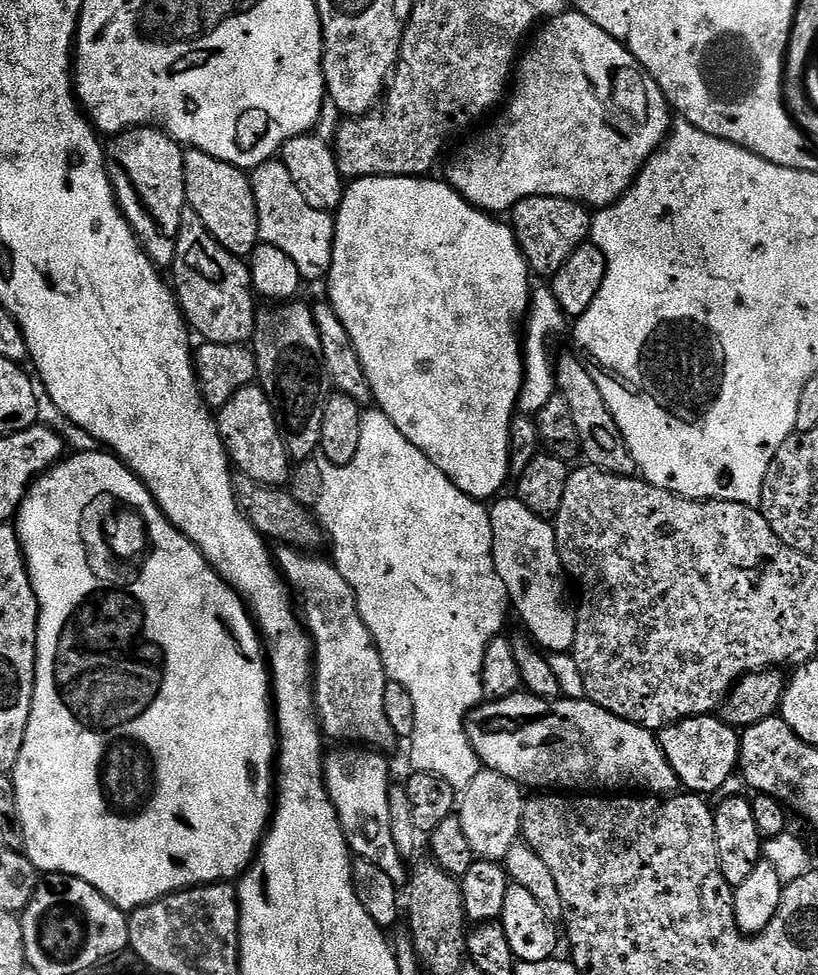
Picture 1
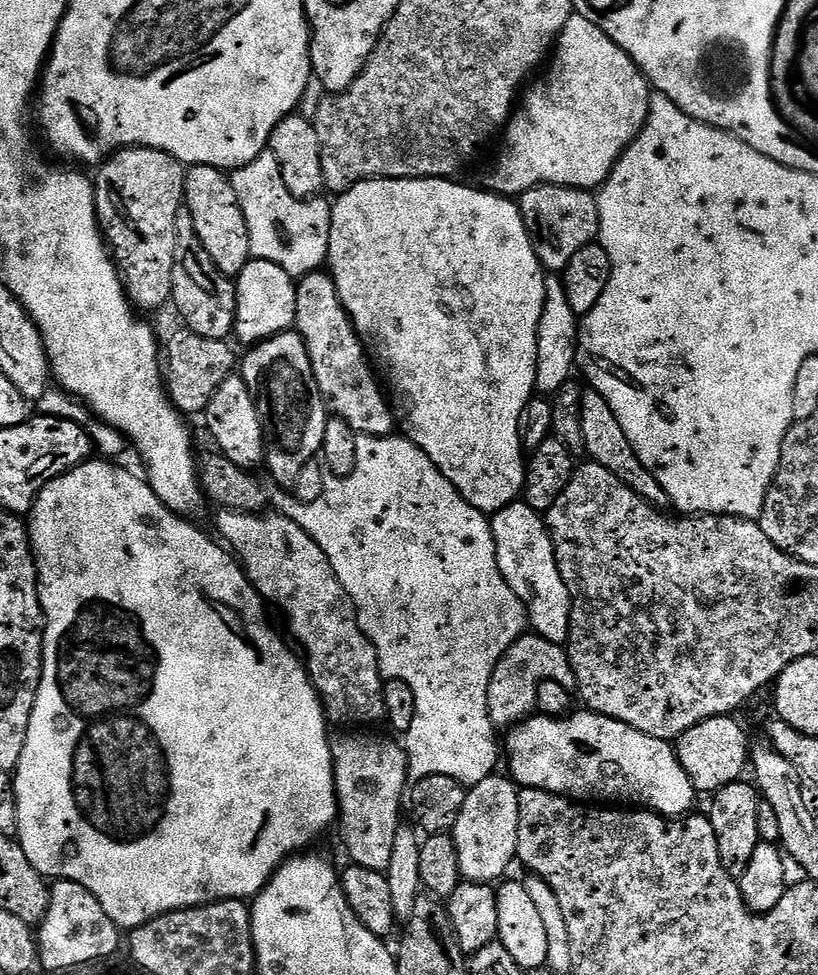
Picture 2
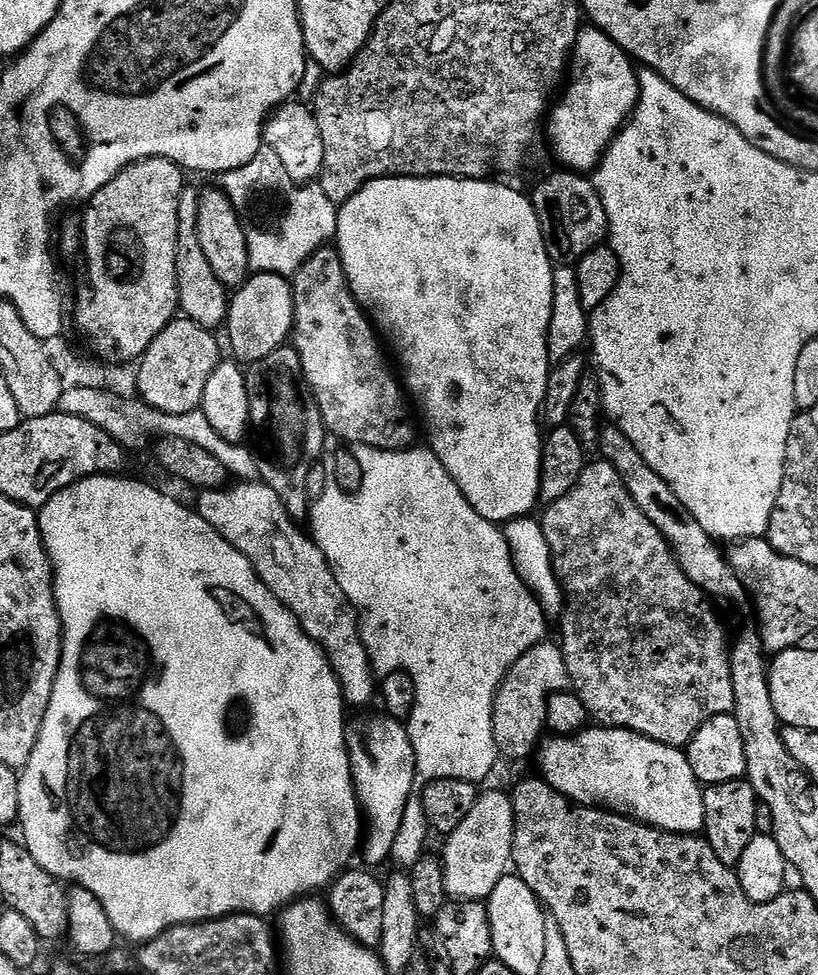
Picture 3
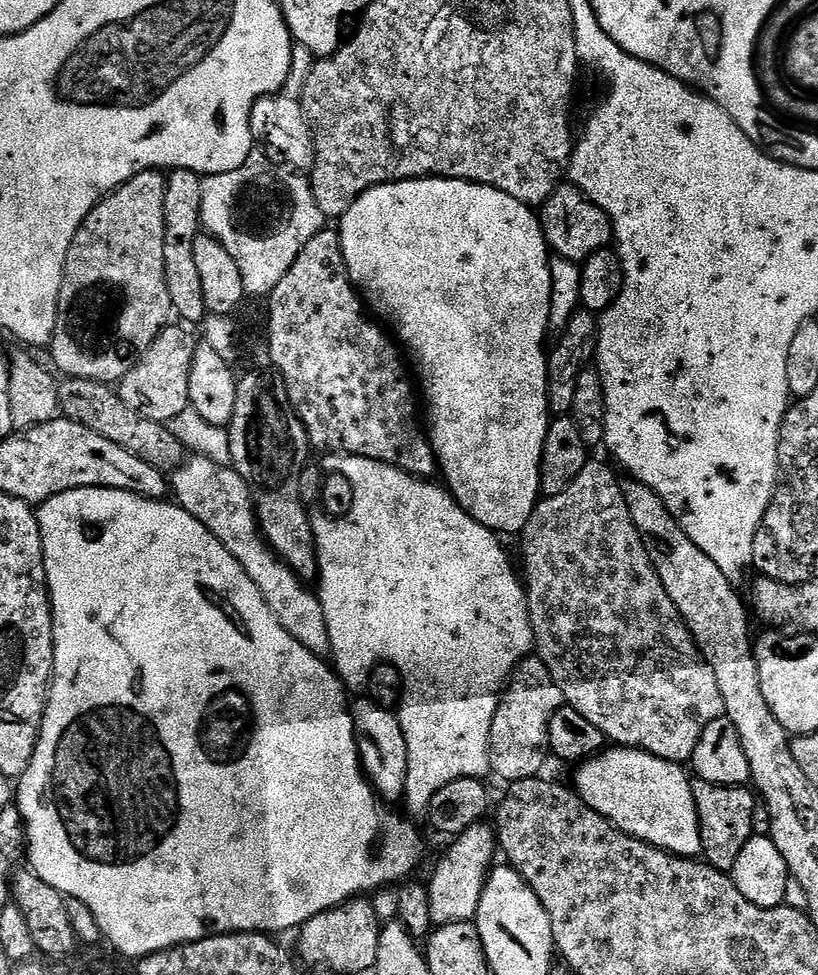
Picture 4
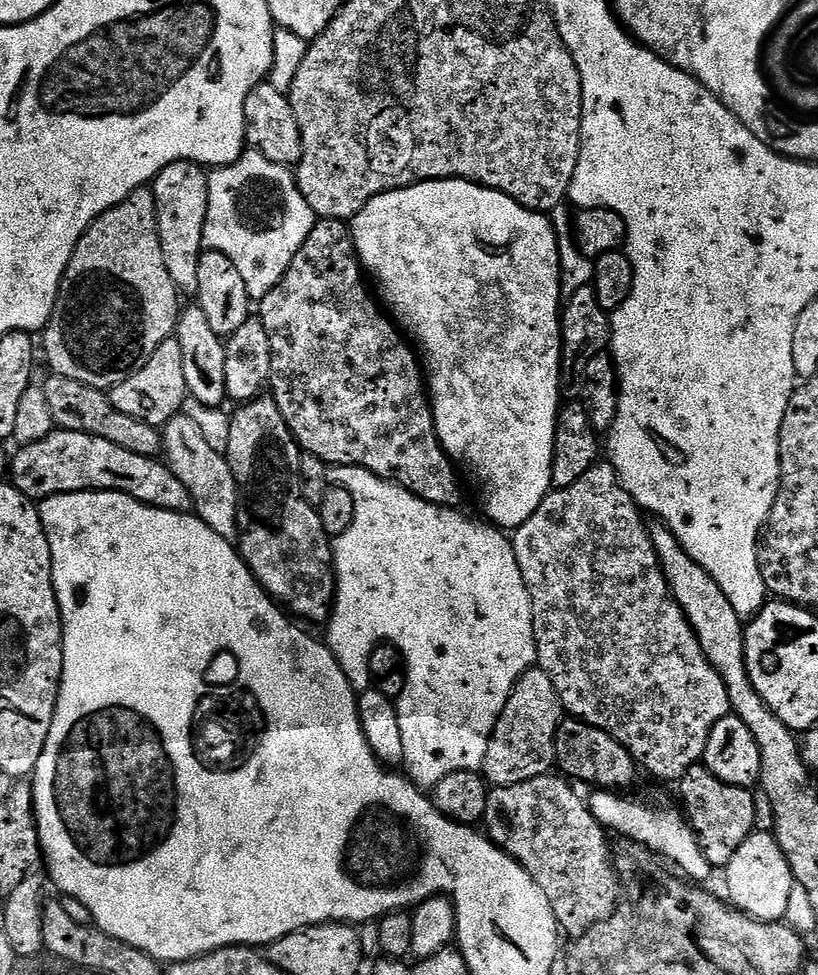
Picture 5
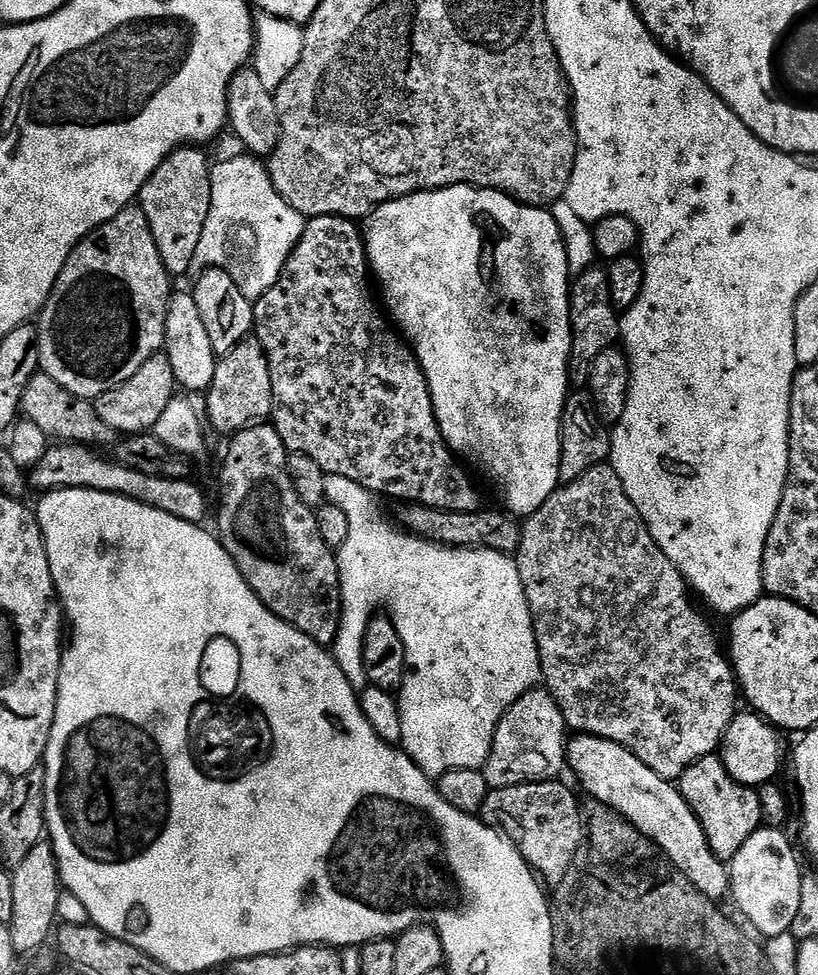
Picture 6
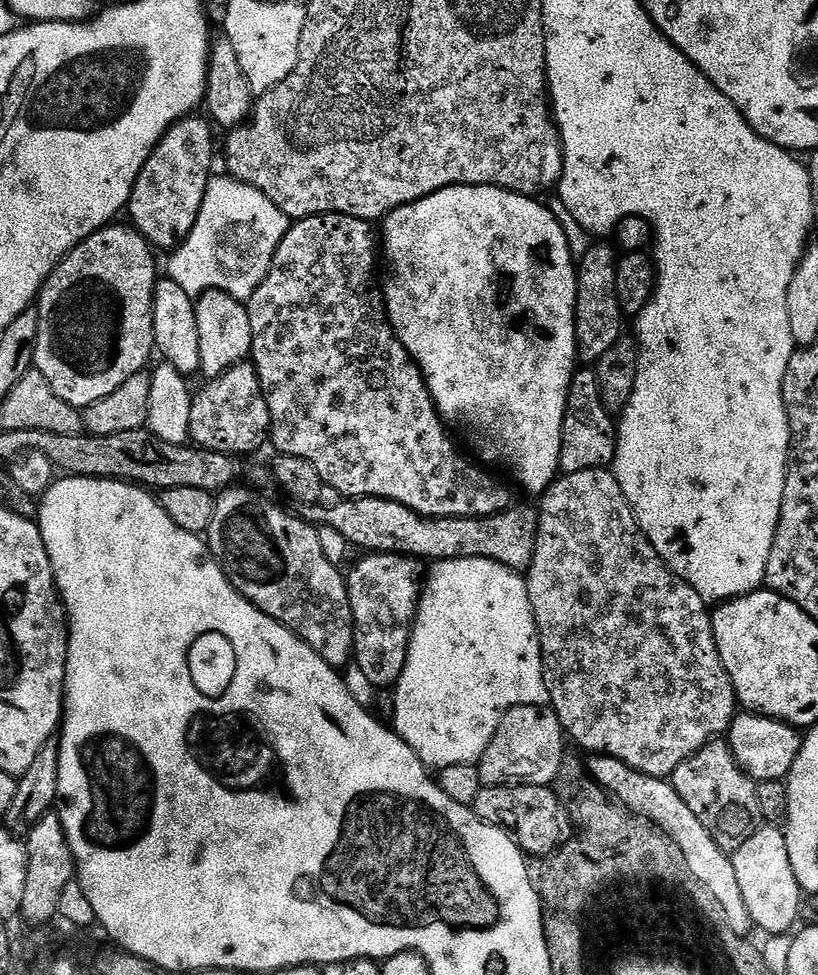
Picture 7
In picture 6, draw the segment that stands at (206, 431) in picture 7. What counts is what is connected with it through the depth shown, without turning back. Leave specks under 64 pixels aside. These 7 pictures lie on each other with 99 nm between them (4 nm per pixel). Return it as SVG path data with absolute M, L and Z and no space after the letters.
M255 338L244 340L230 354L219 357L214 370L214 382L207 390L207 423L216 432L235 434L243 428L267 421L272 415L272 383L268 356L260 341Z

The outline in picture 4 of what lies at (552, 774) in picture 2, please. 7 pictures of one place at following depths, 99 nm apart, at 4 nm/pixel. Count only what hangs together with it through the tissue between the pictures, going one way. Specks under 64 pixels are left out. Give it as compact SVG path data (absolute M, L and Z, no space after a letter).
M608 746L588 757L577 768L580 769L576 772L576 784L574 783L576 795L583 804L590 806L590 810L602 814L602 818L610 821L615 828L676 856L696 858L703 853L698 810L692 794L693 781L688 780L689 773L684 764L663 760L641 748Z

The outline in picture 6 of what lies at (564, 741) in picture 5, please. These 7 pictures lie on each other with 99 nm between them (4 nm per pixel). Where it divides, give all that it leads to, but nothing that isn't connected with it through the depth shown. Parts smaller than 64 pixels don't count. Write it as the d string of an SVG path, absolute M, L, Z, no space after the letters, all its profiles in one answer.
M577 732L567 741L566 744L566 768L570 773L576 775L576 780L592 795L591 799L597 804L604 804L605 807L623 816L625 821L633 824L634 827L646 838L650 838L664 852L664 856L675 868L682 870L690 882L694 882L700 894L707 900L720 902L723 896L727 897L730 892L730 868L725 861L719 860L710 850L710 842L706 842L706 834L686 798L682 798L679 787L673 781L662 778L642 762L629 748L614 742L610 738L602 738L594 734Z

